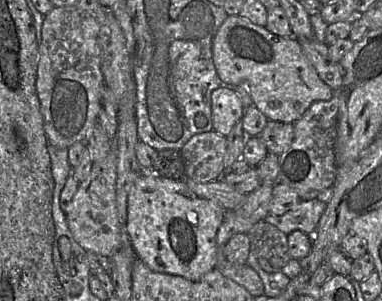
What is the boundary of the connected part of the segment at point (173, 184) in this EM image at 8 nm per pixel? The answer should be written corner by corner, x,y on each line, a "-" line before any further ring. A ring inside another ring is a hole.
144,172
128,195
126,230
136,257
154,272
178,275
198,281
214,269
217,262
217,231
225,209
214,201
201,198
188,187
186,179
170,179
152,172

